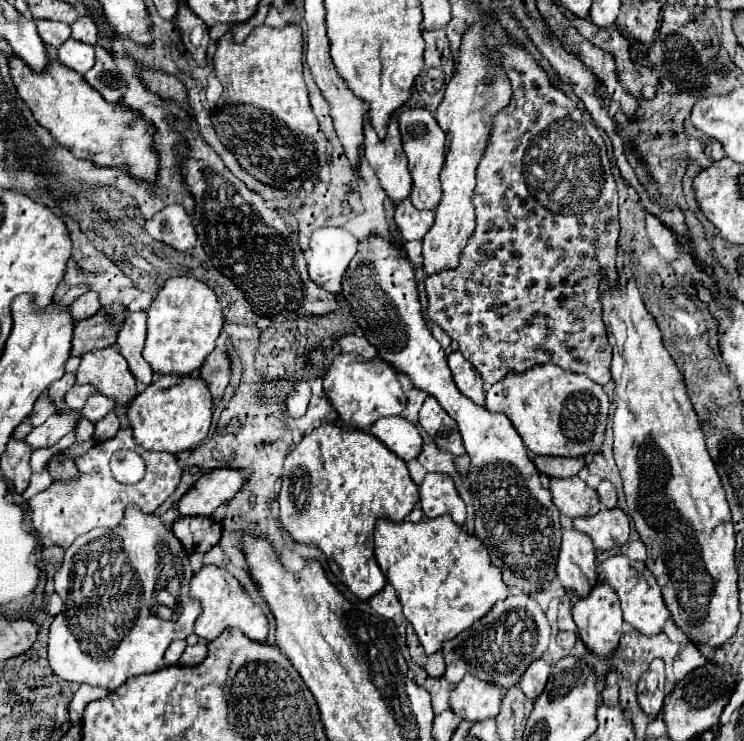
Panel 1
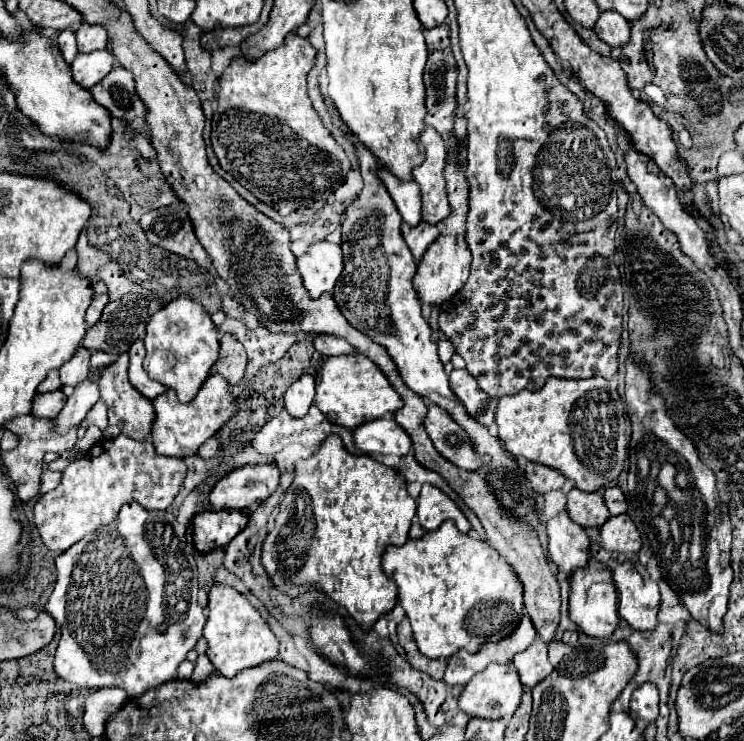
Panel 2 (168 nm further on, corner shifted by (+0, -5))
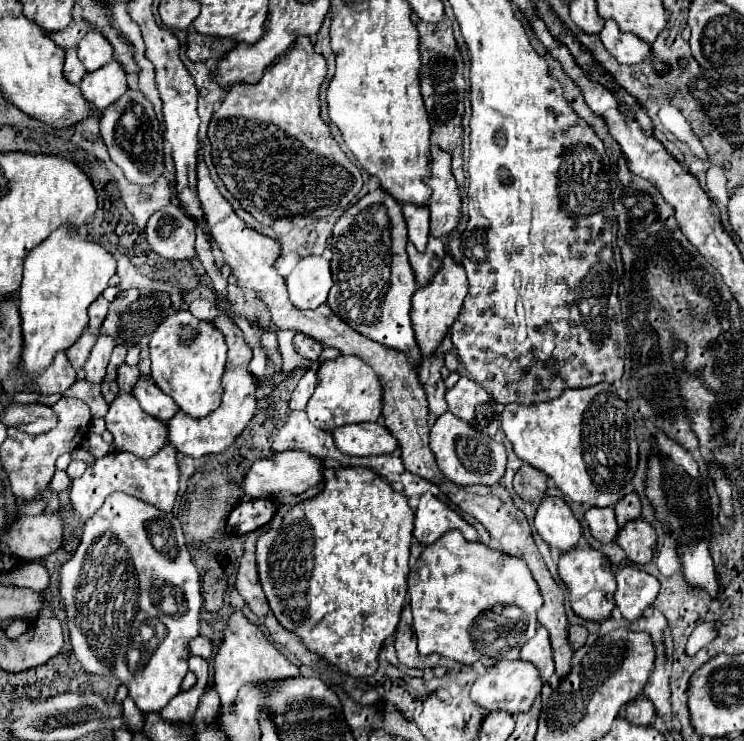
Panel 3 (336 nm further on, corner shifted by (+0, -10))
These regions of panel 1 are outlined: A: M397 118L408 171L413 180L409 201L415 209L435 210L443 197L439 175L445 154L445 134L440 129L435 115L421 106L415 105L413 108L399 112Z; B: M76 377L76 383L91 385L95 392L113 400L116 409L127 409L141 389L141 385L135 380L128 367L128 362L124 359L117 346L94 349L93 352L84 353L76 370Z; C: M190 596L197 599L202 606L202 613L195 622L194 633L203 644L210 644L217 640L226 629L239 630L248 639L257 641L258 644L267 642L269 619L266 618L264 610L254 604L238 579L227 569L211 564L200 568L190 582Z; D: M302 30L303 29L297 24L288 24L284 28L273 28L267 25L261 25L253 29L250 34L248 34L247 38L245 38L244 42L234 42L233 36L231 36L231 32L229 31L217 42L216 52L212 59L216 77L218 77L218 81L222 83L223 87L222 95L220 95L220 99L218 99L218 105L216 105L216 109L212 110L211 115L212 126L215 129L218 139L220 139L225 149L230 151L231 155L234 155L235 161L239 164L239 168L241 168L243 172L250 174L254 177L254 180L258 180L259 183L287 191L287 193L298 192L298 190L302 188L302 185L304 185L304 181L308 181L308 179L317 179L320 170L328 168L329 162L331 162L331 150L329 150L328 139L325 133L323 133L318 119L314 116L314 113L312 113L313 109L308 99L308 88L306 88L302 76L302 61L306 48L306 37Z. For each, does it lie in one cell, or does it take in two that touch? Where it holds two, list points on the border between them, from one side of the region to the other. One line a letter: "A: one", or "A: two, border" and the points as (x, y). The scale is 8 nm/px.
A: one
B: one
C: one
D: one

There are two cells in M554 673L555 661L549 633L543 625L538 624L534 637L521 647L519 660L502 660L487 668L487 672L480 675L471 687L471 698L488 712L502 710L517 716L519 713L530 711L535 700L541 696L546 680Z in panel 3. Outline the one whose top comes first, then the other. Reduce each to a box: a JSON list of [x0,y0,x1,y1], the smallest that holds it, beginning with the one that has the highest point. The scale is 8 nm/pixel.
[[519,624,555,680],[471,660,546,716]]

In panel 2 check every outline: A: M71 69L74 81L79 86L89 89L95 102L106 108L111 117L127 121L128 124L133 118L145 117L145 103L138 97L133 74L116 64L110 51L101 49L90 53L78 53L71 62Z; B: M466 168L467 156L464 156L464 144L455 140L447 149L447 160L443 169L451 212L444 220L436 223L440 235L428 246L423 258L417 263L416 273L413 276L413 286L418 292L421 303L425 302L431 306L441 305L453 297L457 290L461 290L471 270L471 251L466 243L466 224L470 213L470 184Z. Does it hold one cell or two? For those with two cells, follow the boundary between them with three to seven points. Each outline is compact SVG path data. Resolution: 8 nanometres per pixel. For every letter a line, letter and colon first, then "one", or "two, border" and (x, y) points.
A: two, border (116, 64), (103, 78), (88, 88)
B: one

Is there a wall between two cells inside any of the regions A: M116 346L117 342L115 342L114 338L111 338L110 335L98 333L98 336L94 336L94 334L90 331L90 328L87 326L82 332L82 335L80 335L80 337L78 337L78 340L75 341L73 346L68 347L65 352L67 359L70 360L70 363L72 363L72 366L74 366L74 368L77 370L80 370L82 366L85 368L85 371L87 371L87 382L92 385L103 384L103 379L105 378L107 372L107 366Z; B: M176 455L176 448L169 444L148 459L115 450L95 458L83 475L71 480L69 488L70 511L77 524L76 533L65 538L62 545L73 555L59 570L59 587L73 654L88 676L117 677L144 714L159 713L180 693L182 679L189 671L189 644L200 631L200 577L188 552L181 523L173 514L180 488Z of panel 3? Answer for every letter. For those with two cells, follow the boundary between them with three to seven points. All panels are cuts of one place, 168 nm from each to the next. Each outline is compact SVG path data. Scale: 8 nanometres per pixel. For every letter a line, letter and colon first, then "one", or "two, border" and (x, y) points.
A: two, border (96, 336), (89, 351), (83, 365)
B: two, border (172, 512), (162, 510), (125, 491), (115, 491), (85, 521), (74, 552)

